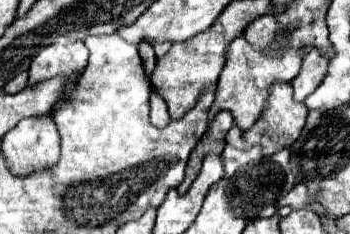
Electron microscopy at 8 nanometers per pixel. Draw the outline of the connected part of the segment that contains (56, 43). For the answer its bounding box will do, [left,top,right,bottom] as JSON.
[28,35,88,83]

